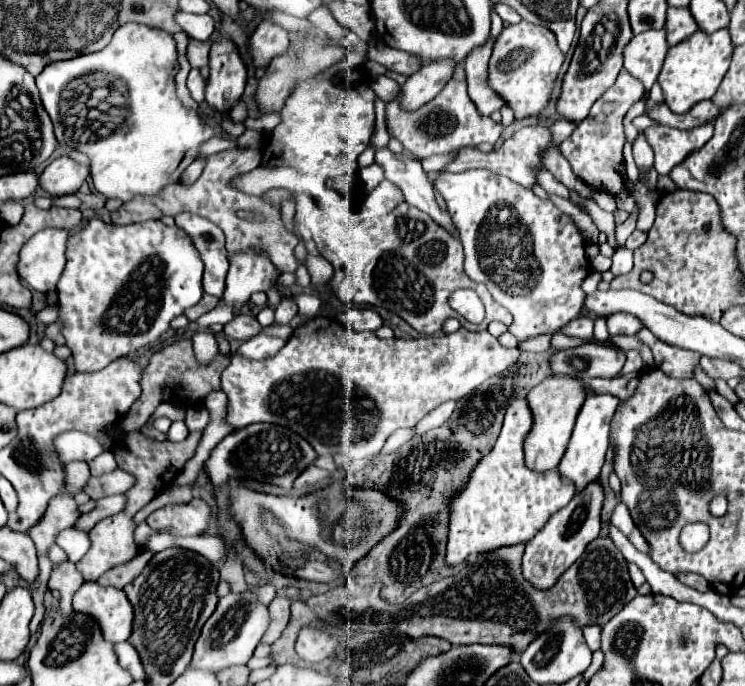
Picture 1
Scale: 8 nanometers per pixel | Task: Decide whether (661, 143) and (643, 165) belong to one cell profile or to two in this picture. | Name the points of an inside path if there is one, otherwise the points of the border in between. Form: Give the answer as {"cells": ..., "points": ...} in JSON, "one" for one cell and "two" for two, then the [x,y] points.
{"cells":"two","points":[[643,132],[643,136],[646,136],[646,139],[650,142],[651,148],[654,152],[653,168]]}

